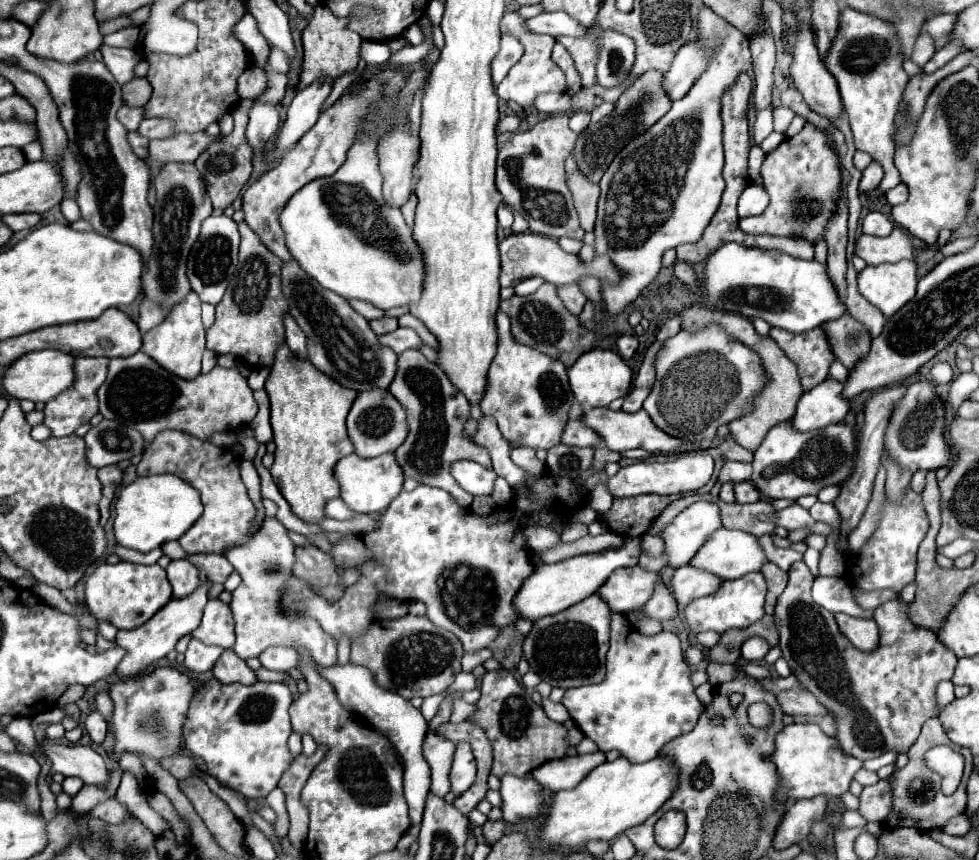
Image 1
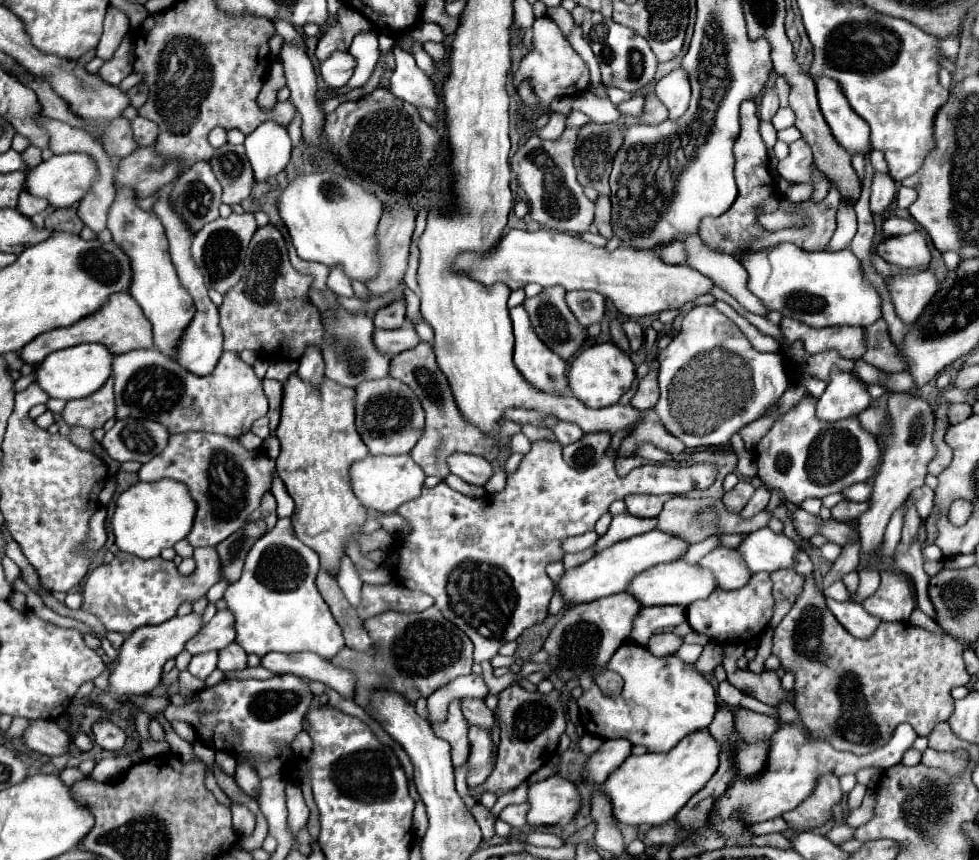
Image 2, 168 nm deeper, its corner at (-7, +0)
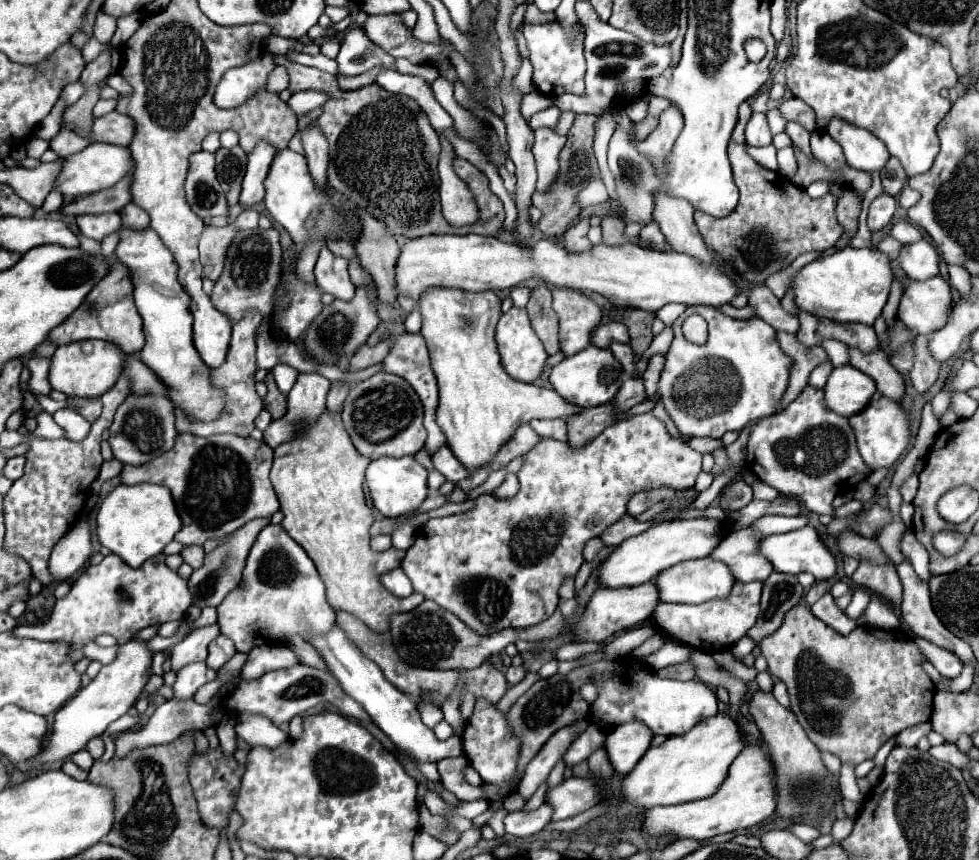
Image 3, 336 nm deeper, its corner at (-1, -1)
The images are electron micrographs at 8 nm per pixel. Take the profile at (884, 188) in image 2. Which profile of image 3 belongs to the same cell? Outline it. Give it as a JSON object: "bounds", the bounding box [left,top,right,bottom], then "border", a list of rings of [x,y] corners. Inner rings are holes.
{"bounds":[867,194,895,232],"border":[[[889,194],[879,196],[869,208],[869,216],[867,216],[869,230],[875,232],[875,230],[881,230],[883,226],[887,226],[893,212],[895,212],[895,198],[889,196]]]}

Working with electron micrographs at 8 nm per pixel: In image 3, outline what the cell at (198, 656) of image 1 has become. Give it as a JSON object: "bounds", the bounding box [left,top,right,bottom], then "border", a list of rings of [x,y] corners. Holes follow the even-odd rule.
{"bounds":[173,662,207,700],"border":[[[195,662],[195,664],[181,668],[177,672],[177,680],[173,684],[173,698],[183,698],[183,700],[193,698],[195,692],[207,682],[205,670],[207,670],[205,662]]]}

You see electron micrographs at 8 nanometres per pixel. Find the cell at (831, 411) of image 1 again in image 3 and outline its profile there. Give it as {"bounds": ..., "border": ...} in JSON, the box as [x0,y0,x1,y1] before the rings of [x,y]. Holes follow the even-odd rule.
{"bounds":[825,364,877,418],"border":[[[847,364],[833,368],[825,386],[825,402],[829,410],[835,410],[837,414],[849,418],[869,404],[875,390],[877,386],[871,376]]]}

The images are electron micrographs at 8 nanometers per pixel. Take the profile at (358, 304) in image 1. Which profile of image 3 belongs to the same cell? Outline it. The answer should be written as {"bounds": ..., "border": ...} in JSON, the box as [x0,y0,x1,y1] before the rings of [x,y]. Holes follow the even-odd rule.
{"bounds":[315,246,355,300],"border":[[[323,246],[319,252],[319,260],[315,264],[315,278],[317,286],[321,286],[324,293],[337,299],[351,300],[355,295],[355,285],[347,272],[347,258],[335,256],[327,246]]]}

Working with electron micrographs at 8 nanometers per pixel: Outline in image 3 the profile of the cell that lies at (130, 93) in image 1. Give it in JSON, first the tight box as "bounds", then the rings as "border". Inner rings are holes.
{"bounds":[107,74,131,94],"border":[[[111,74],[109,78],[107,78],[107,84],[111,86],[111,88],[115,88],[119,94],[129,94],[131,92],[131,88],[129,88],[129,84],[121,78],[121,74]]]}

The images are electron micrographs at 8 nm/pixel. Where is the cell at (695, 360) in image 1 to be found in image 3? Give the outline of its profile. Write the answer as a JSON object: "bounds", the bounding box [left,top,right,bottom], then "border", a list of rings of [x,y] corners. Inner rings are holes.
{"bounds":[659,306,793,438],"border":[[[689,306],[673,324],[675,340],[667,352],[667,362],[661,372],[659,380],[659,392],[661,400],[665,404],[667,414],[679,428],[683,436],[711,436],[721,438],[729,430],[743,430],[751,420],[759,420],[765,416],[773,416],[781,408],[783,394],[789,386],[789,374],[793,366],[793,358],[787,356],[775,336],[775,330],[763,322],[761,318],[749,318],[749,320],[735,320],[725,316],[717,308],[707,306]],[[699,314],[709,324],[709,338],[705,344],[693,344],[687,342],[681,334],[681,324],[687,316]]]}

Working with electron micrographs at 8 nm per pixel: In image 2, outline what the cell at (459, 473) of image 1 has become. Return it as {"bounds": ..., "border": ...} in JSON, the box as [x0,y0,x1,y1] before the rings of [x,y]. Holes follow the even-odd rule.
{"bounds":[447,453,493,487],"border":[[[453,453],[447,459],[447,463],[453,475],[461,477],[465,483],[471,483],[471,485],[483,487],[493,475],[493,465],[483,457],[475,457],[467,453]]]}

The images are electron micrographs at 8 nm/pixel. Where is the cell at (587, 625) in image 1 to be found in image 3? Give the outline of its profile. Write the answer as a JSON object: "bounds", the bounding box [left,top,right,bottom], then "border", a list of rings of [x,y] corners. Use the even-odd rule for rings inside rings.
{"bounds":[575,582,659,642],"border":[[[645,582],[639,586],[625,586],[625,588],[599,588],[591,602],[587,604],[585,612],[581,614],[575,632],[575,642],[605,642],[609,636],[621,630],[629,630],[633,626],[639,626],[649,614],[653,614],[655,606],[659,604],[659,590],[657,584]]]}

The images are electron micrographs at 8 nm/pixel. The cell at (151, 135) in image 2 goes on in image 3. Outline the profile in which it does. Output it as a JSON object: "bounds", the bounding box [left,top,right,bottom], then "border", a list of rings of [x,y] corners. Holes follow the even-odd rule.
{"bounds":[93,112,135,146],"border":[[[109,112],[109,114],[93,120],[93,140],[95,142],[129,146],[133,134],[135,134],[135,124],[125,114]]]}

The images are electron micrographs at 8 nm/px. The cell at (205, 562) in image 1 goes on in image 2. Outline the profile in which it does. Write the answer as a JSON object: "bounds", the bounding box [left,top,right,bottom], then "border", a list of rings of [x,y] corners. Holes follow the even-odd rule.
{"bounds":[83,548,221,635],"border":[[[195,548],[193,558],[195,573],[191,577],[181,577],[173,561],[161,557],[139,559],[131,553],[119,551],[111,563],[103,563],[87,575],[83,587],[83,611],[97,615],[107,631],[119,631],[125,635],[143,625],[159,625],[171,619],[183,601],[197,601],[207,595],[209,587],[221,581],[221,561],[215,548]]]}

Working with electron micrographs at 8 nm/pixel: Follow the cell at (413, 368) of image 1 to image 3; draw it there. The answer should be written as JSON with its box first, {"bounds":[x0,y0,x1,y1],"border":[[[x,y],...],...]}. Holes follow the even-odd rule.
{"bounds":[383,332,447,454],"border":[[[403,332],[403,334],[389,334],[385,336],[389,340],[393,340],[393,346],[383,362],[385,366],[385,372],[393,372],[401,378],[405,378],[413,390],[419,394],[421,402],[423,402],[423,408],[425,408],[425,428],[429,432],[429,438],[427,438],[427,448],[429,452],[433,454],[433,450],[437,450],[437,446],[443,446],[447,440],[445,440],[445,434],[443,430],[437,426],[435,422],[435,410],[437,410],[437,380],[435,380],[435,374],[431,370],[431,364],[429,364],[429,356],[427,356],[427,346],[425,346],[425,340],[421,338],[421,334],[409,334],[409,332]]]}

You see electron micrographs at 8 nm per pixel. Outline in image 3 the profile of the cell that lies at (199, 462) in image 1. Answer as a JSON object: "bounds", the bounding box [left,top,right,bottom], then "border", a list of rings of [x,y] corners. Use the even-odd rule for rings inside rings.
{"bounds":[121,434,279,546],"border":[[[179,434],[173,450],[161,454],[153,462],[123,466],[121,484],[133,486],[151,482],[167,486],[183,522],[175,540],[189,546],[221,538],[235,532],[249,520],[269,518],[275,514],[279,510],[279,500],[269,480],[271,464],[273,448],[269,448],[265,440],[241,438],[235,434],[217,434],[209,438]]]}

